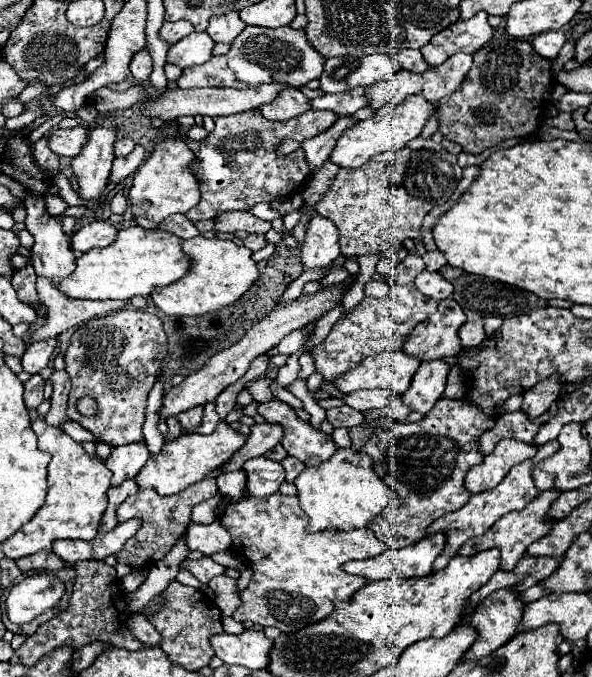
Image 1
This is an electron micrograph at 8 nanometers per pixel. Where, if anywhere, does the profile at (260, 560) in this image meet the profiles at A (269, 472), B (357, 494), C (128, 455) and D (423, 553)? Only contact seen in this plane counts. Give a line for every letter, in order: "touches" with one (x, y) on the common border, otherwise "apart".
A: touches (263, 496)
B: touches (325, 528)
C: apart
D: touches (359, 559)

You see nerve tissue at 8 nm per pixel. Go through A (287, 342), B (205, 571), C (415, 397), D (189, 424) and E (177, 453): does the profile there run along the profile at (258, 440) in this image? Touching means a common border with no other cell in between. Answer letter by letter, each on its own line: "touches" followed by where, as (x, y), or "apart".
A: apart
B: apart
C: apart
D: apart
E: touches (228, 459)

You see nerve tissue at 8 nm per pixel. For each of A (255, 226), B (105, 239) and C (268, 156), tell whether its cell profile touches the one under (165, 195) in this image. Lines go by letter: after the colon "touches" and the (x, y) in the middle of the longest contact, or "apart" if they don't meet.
A: apart
B: apart
C: touches (195, 176)

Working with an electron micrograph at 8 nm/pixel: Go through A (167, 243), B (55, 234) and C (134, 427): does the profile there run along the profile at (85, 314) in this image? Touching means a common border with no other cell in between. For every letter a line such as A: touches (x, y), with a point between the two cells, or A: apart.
A: touches (88, 299)
B: touches (48, 280)
C: touches (100, 316)

